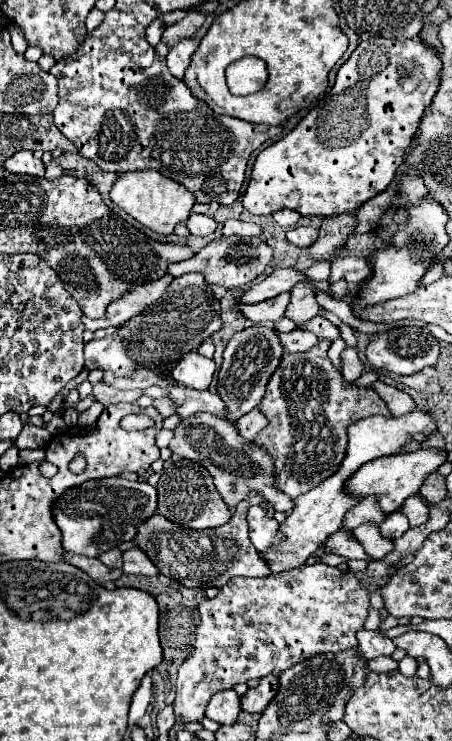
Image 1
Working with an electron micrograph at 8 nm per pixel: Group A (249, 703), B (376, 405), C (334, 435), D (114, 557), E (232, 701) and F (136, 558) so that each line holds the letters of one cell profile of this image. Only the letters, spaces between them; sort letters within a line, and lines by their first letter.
A
B C
D
E
F

